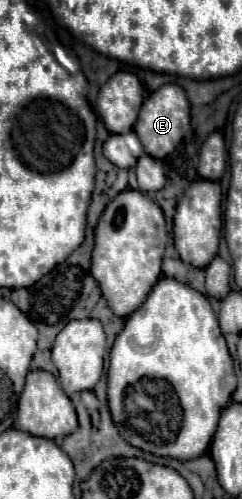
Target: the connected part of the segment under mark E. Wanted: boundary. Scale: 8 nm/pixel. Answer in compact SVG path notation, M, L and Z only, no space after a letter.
M167 83L143 101L139 119L135 123L135 133L141 139L141 145L147 155L151 155L155 159L163 159L171 151L175 151L175 147L181 143L181 139L189 131L189 119L191 119L189 117L189 101L187 101L183 87L179 87L175 83Z

